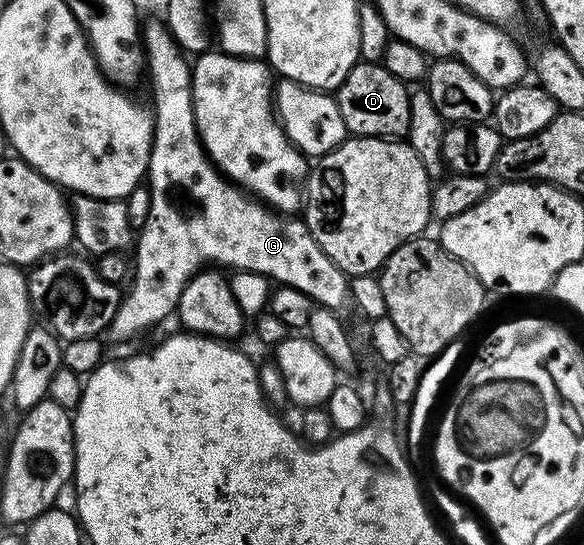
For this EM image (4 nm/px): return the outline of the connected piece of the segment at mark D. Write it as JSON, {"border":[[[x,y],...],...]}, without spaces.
{"border":[[[360,60],[349,71],[349,75],[345,75],[345,83],[339,85],[337,100],[348,134],[388,139],[406,138],[411,118],[411,93],[405,82],[393,76],[382,63]]]}

